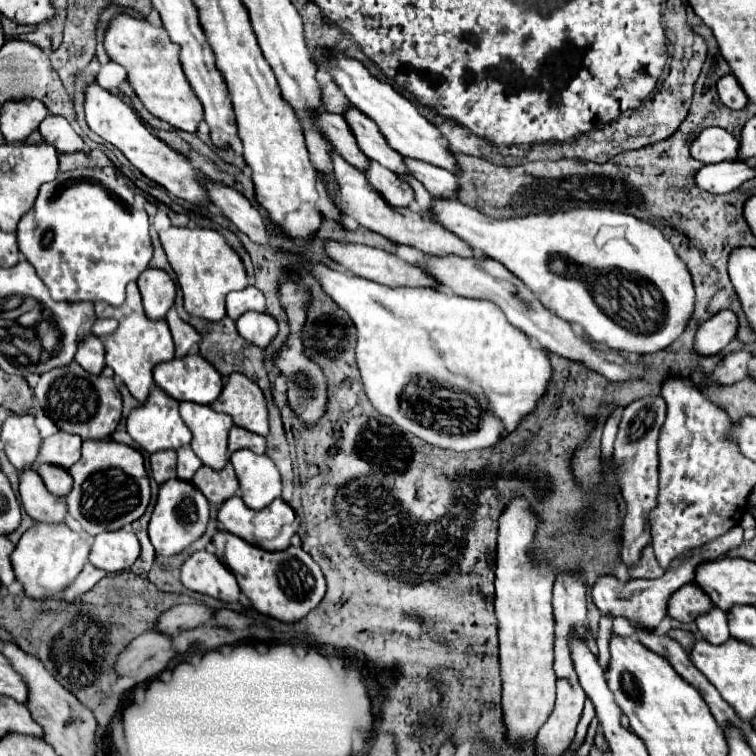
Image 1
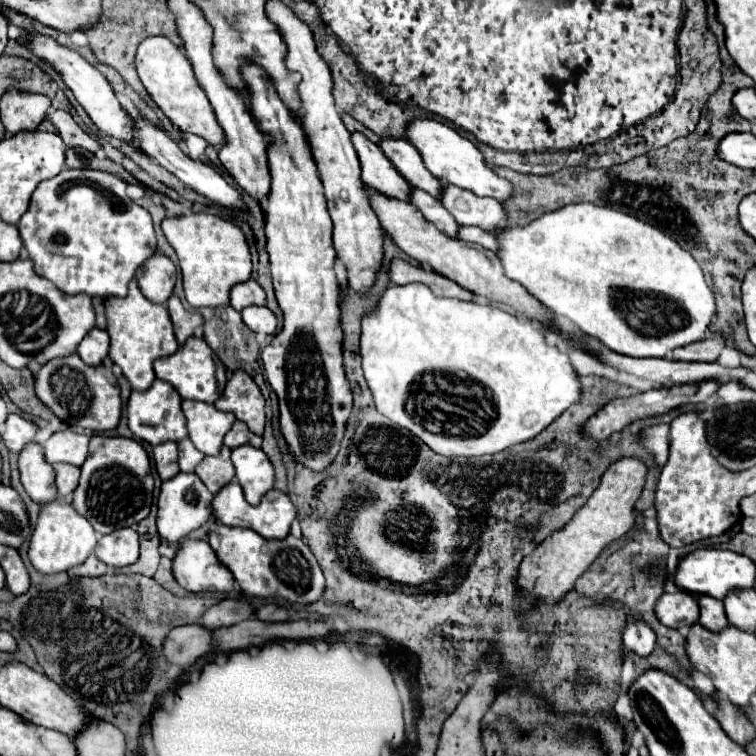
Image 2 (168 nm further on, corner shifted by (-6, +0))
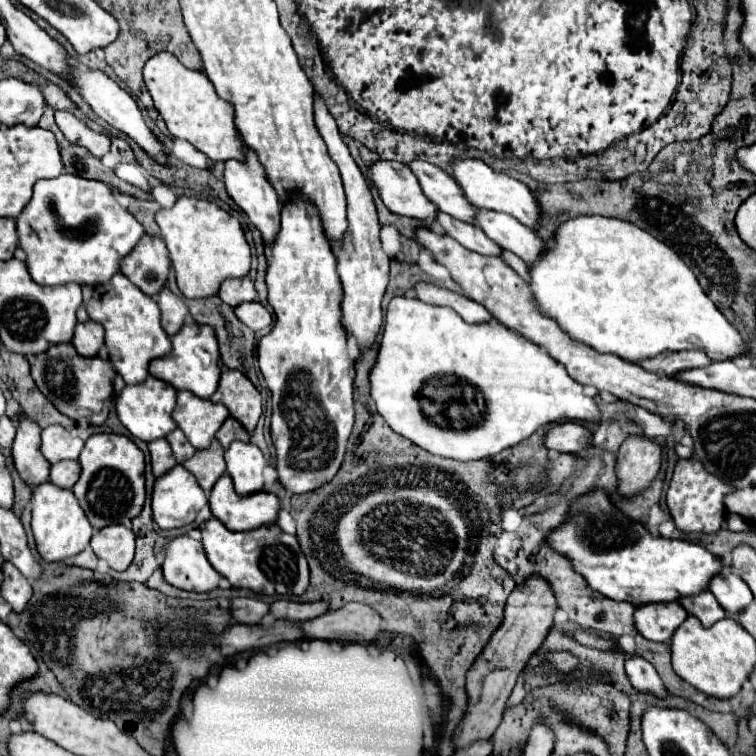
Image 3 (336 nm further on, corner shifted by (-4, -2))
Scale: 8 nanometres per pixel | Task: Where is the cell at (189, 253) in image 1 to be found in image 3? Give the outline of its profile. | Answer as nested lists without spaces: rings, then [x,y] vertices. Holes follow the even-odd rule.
[[[182,195],[170,209],[160,209],[156,213],[156,223],[162,231],[162,239],[168,247],[176,273],[178,289],[184,293],[184,297],[200,299],[216,295],[220,283],[226,277],[248,275],[250,247],[246,243],[240,221],[220,209],[216,203]]]

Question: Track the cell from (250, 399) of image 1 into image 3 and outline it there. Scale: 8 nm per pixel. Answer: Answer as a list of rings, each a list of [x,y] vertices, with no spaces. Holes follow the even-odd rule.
[[[224,367],[216,393],[210,397],[214,403],[224,403],[234,419],[252,433],[262,415],[262,397],[252,381],[238,369]]]

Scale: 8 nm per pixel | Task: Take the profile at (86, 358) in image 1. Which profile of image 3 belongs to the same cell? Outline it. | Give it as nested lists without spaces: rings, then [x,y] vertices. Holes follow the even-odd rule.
[[[88,319],[86,323],[78,323],[72,345],[76,347],[78,355],[82,357],[96,357],[100,347],[104,345],[104,329],[100,323]]]

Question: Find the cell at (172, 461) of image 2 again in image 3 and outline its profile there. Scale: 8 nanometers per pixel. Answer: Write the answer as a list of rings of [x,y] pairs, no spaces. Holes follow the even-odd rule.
[[[166,439],[150,441],[148,449],[150,449],[150,461],[152,461],[154,477],[160,477],[162,473],[170,471],[176,465],[176,457],[174,457],[174,453],[172,453],[172,449],[170,449]]]

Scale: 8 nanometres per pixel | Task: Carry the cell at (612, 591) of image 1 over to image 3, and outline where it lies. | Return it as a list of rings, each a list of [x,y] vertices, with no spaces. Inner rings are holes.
[[[638,655],[626,657],[626,675],[636,691],[646,693],[646,695],[654,695],[660,699],[668,697],[668,691],[662,685],[656,669],[646,659],[642,659]]]

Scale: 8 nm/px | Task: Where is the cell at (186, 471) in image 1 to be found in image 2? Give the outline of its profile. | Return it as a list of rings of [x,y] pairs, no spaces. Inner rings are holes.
[[[182,439],[178,443],[178,451],[180,451],[180,457],[178,457],[178,463],[180,463],[180,471],[184,473],[194,473],[196,465],[204,459],[204,453],[200,453],[190,439]]]

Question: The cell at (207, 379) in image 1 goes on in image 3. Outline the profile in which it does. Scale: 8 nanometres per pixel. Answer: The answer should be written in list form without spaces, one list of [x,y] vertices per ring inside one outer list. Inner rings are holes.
[[[198,323],[182,325],[182,333],[178,333],[178,337],[170,337],[170,341],[172,341],[170,353],[164,357],[152,359],[148,365],[148,373],[156,379],[170,383],[178,391],[186,389],[202,399],[208,399],[216,391],[220,371],[222,371],[222,361],[220,361],[220,353],[218,353],[218,341],[216,341],[214,327],[198,325]],[[200,355],[210,355],[210,363],[204,363],[204,359]]]

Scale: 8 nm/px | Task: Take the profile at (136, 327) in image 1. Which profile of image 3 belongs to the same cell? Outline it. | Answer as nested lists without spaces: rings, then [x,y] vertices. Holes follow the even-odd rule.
[[[116,273],[106,285],[94,287],[94,295],[86,303],[86,311],[90,319],[102,323],[106,331],[104,343],[108,347],[110,361],[128,385],[144,381],[148,377],[148,363],[156,357],[170,353],[170,337],[160,325],[160,309],[156,301],[144,295],[122,273]]]

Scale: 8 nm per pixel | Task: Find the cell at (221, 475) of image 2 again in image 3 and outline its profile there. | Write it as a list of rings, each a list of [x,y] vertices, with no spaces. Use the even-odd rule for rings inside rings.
[[[214,439],[210,443],[210,449],[200,449],[190,457],[190,461],[182,463],[198,481],[198,485],[208,493],[212,485],[226,473],[226,463],[224,463],[224,449],[222,445]]]

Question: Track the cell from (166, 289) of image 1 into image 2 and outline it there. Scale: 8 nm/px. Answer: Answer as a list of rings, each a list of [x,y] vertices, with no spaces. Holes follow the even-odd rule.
[[[156,253],[152,259],[148,259],[136,273],[136,281],[140,285],[142,295],[152,301],[152,303],[160,303],[164,305],[172,291],[174,291],[174,283],[176,283],[176,267],[174,263]]]

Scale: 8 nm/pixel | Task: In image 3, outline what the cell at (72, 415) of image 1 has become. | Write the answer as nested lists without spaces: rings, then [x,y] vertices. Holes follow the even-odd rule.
[[[72,343],[66,345],[50,345],[46,353],[38,353],[34,363],[32,363],[32,379],[42,391],[46,399],[52,401],[52,405],[72,417],[88,417],[92,425],[100,425],[106,421],[108,411],[110,411],[110,399],[114,389],[112,389],[112,379],[116,371],[110,361],[104,361],[100,357],[80,357],[74,349]]]

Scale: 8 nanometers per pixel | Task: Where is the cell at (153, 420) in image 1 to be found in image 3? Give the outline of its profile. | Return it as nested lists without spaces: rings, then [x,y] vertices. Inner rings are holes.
[[[152,375],[146,377],[146,381],[138,385],[126,385],[122,393],[116,399],[116,413],[120,423],[136,437],[142,441],[154,441],[160,437],[166,437],[176,429],[176,423],[172,419],[172,409],[176,405],[176,389],[168,385],[166,381],[154,379]]]

